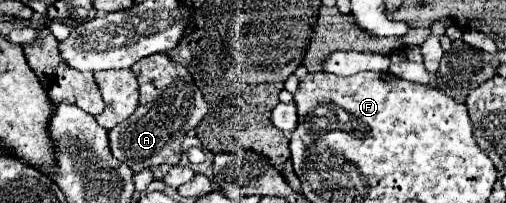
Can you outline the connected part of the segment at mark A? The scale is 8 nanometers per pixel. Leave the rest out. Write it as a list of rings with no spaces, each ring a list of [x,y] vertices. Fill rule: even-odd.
[[[166,54],[142,58],[132,66],[132,72],[136,74],[140,86],[140,104],[128,120],[108,132],[112,156],[128,164],[134,174],[158,164],[178,164],[186,132],[210,112],[210,106],[196,88],[190,72],[182,64],[172,62]]]

